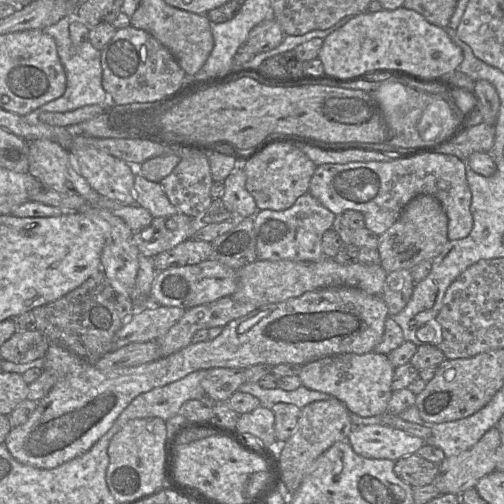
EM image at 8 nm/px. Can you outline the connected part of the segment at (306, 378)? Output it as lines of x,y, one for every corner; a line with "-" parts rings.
371,351
366,354
345,353
324,357
302,365
298,377
306,388
330,394
346,405
350,412
361,417
386,413
392,396
395,367
387,355

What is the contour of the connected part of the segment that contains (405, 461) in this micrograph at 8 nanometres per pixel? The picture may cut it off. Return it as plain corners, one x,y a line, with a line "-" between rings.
411,454
395,461
394,472
412,487
419,487
433,483
438,473
438,464

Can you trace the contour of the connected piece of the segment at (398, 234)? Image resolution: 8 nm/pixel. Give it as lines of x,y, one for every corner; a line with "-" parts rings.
427,194
416,196
402,209
396,222
378,235
377,251
381,266
389,273
400,269
411,270
423,260
432,260
449,241
447,226
447,215
437,198

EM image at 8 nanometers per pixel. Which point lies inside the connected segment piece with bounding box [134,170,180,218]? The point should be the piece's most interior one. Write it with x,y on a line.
150,195

